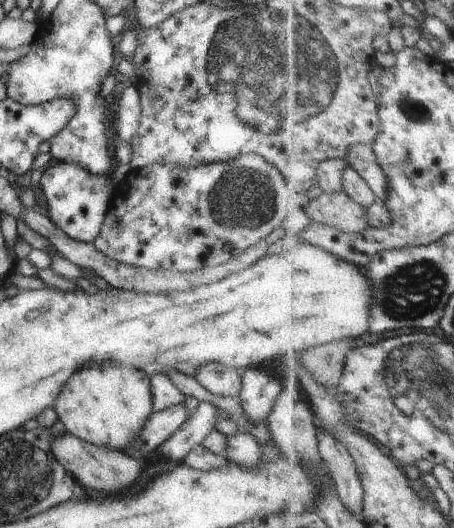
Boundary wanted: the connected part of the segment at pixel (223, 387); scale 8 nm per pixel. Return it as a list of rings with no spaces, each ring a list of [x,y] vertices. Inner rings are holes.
[[[203,363],[195,367],[193,378],[209,394],[230,397],[240,391],[240,370],[219,363]]]

